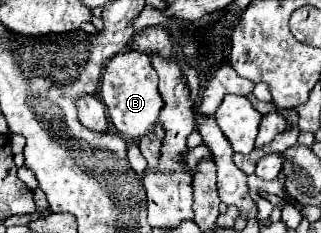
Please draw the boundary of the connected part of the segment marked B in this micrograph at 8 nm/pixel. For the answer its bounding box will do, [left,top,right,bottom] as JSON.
[100,50,162,138]

